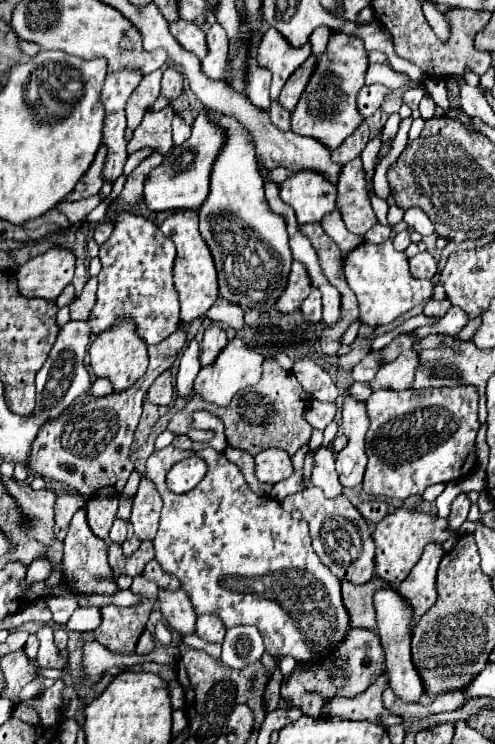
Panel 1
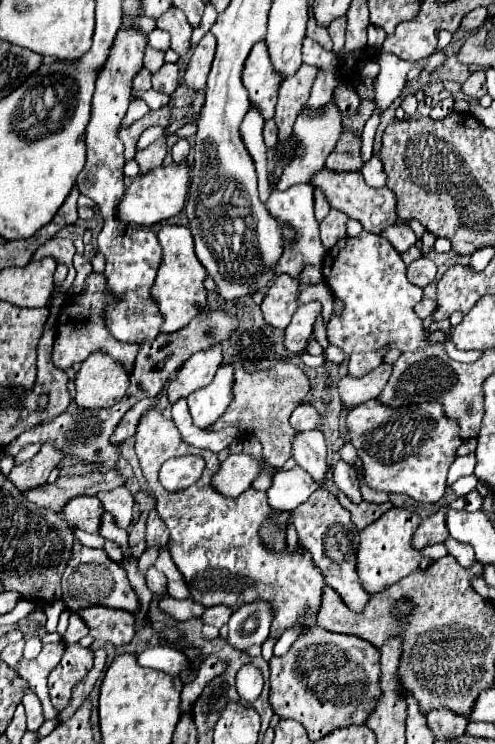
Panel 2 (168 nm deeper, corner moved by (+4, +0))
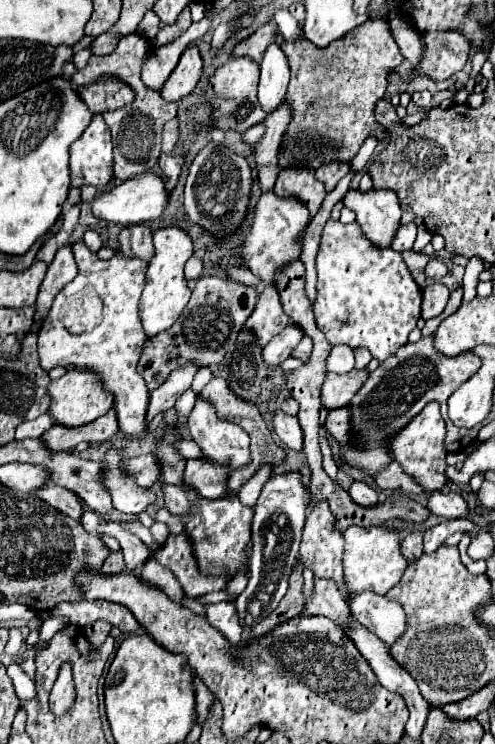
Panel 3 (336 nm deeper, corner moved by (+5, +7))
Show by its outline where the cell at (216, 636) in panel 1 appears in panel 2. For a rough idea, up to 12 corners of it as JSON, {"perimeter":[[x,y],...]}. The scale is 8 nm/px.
{"perimeter":[[228,605],[208,607],[202,621],[222,627],[232,615]]}

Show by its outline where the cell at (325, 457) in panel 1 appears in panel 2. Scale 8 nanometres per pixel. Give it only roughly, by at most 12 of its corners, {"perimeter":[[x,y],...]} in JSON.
{"perimeter":[[296,433],[294,461],[322,485],[326,465],[324,435]]}

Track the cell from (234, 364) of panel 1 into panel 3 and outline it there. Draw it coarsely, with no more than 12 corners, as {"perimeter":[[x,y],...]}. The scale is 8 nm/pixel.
{"perimeter":[[205,366],[193,380],[191,438],[203,454],[233,470],[249,462],[249,434],[217,418],[201,390],[213,380]]}

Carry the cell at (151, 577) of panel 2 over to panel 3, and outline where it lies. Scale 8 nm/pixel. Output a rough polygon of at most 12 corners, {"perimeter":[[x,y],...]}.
{"perimeter":[[115,522],[99,534],[119,540],[125,570],[141,572],[151,548]]}

